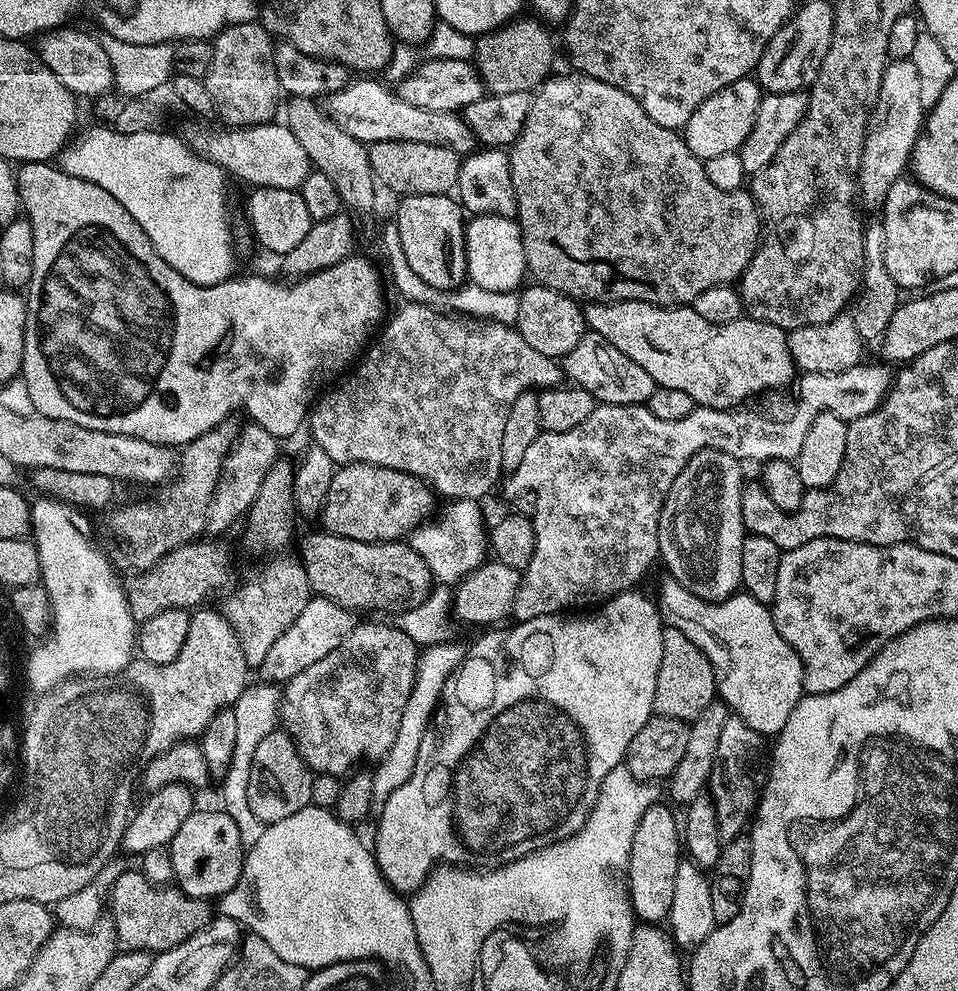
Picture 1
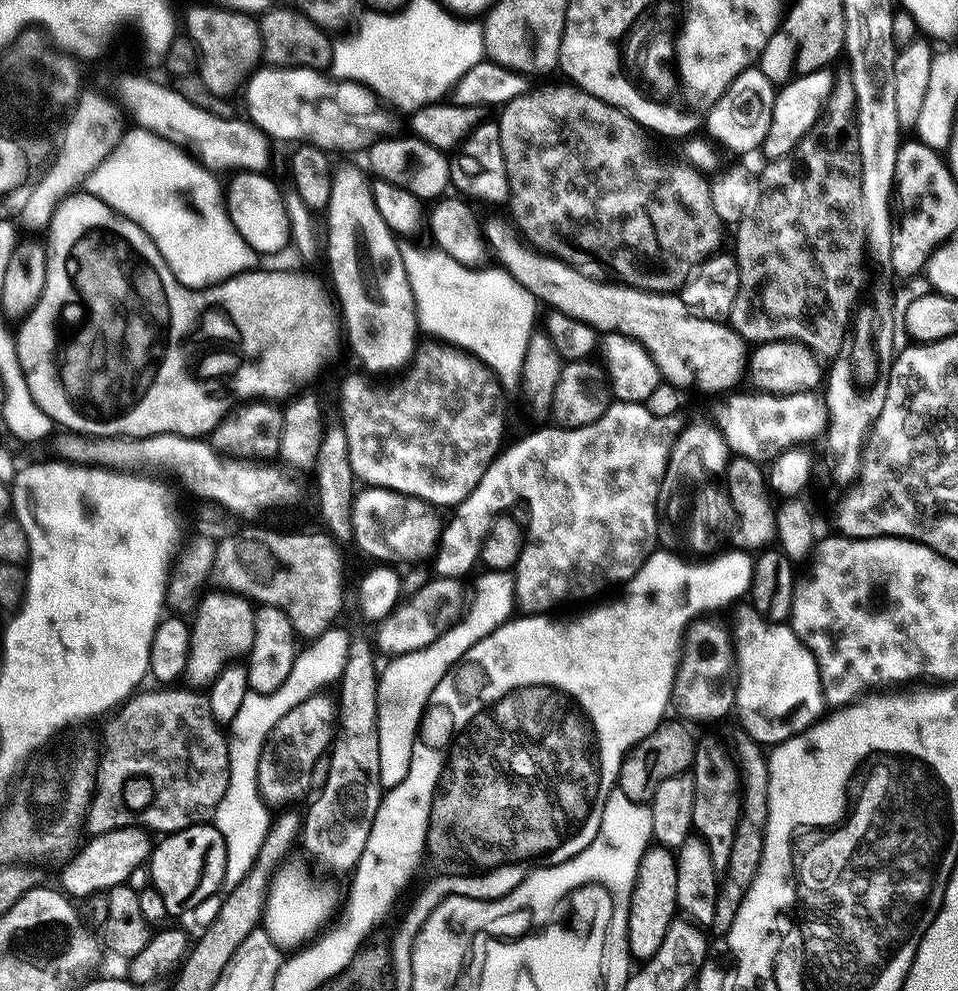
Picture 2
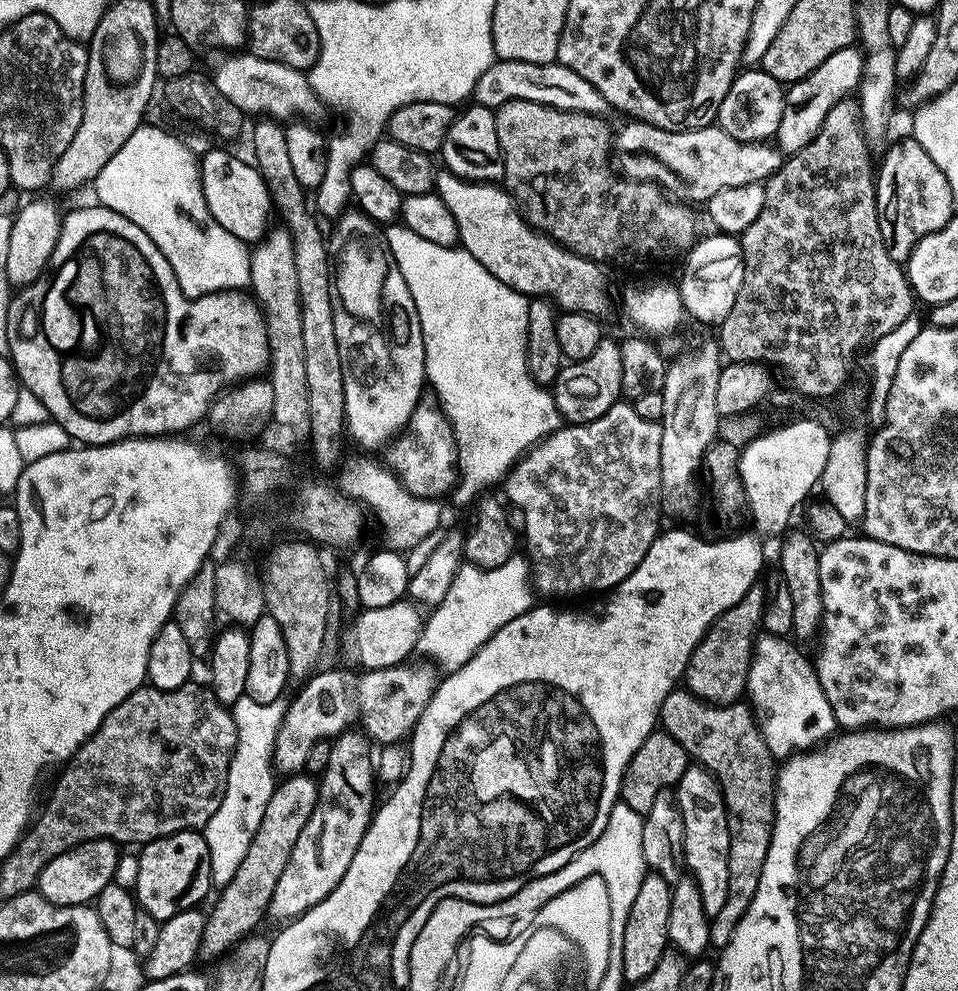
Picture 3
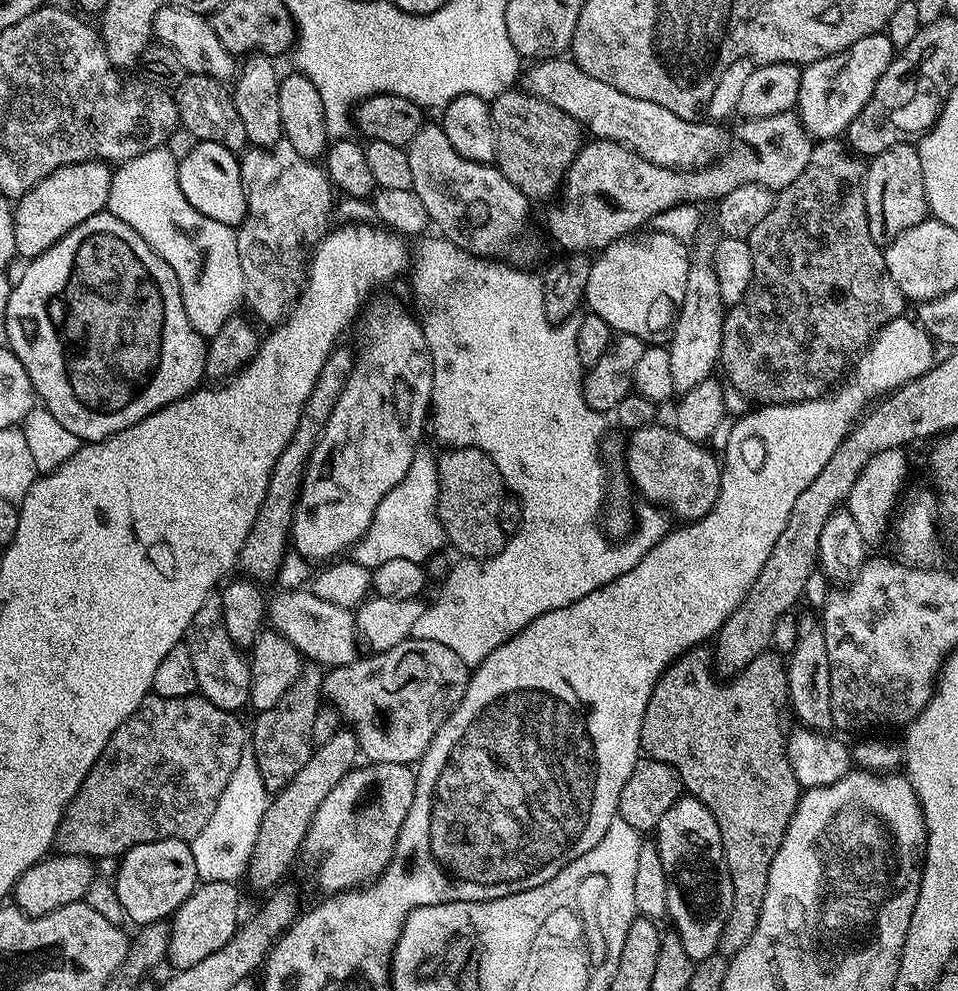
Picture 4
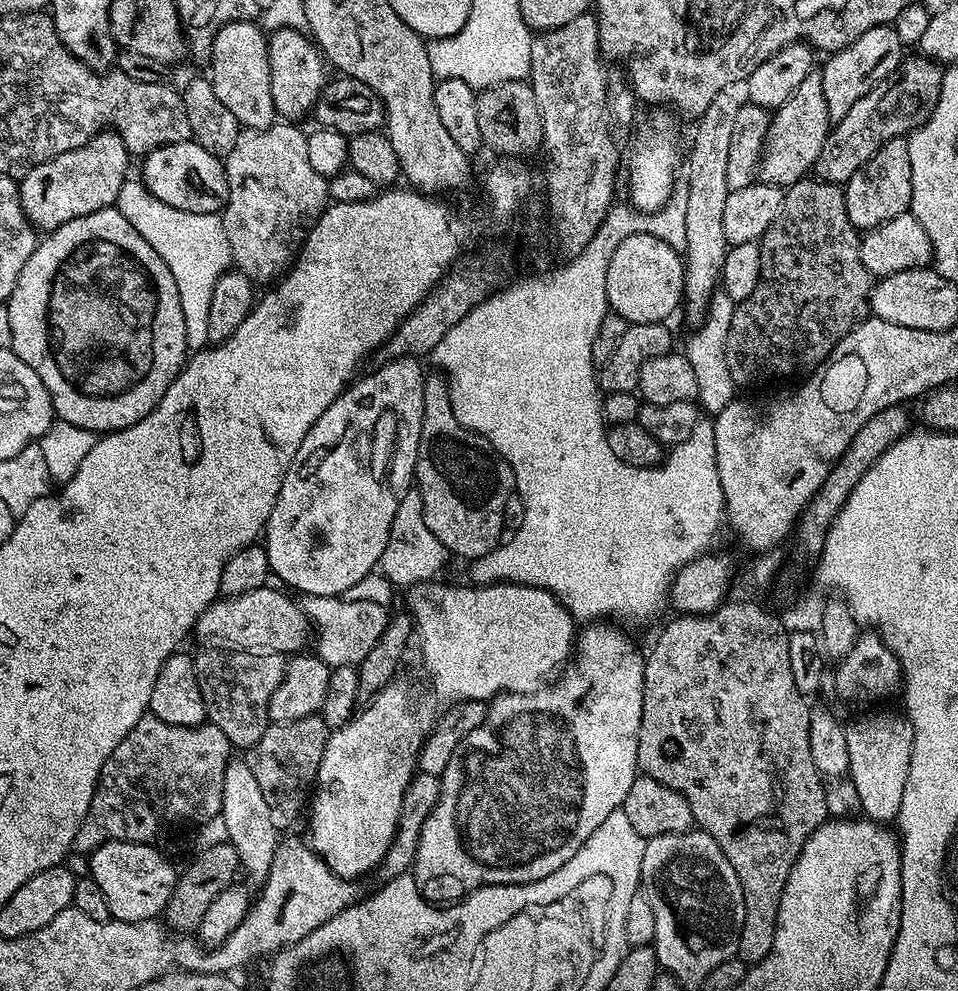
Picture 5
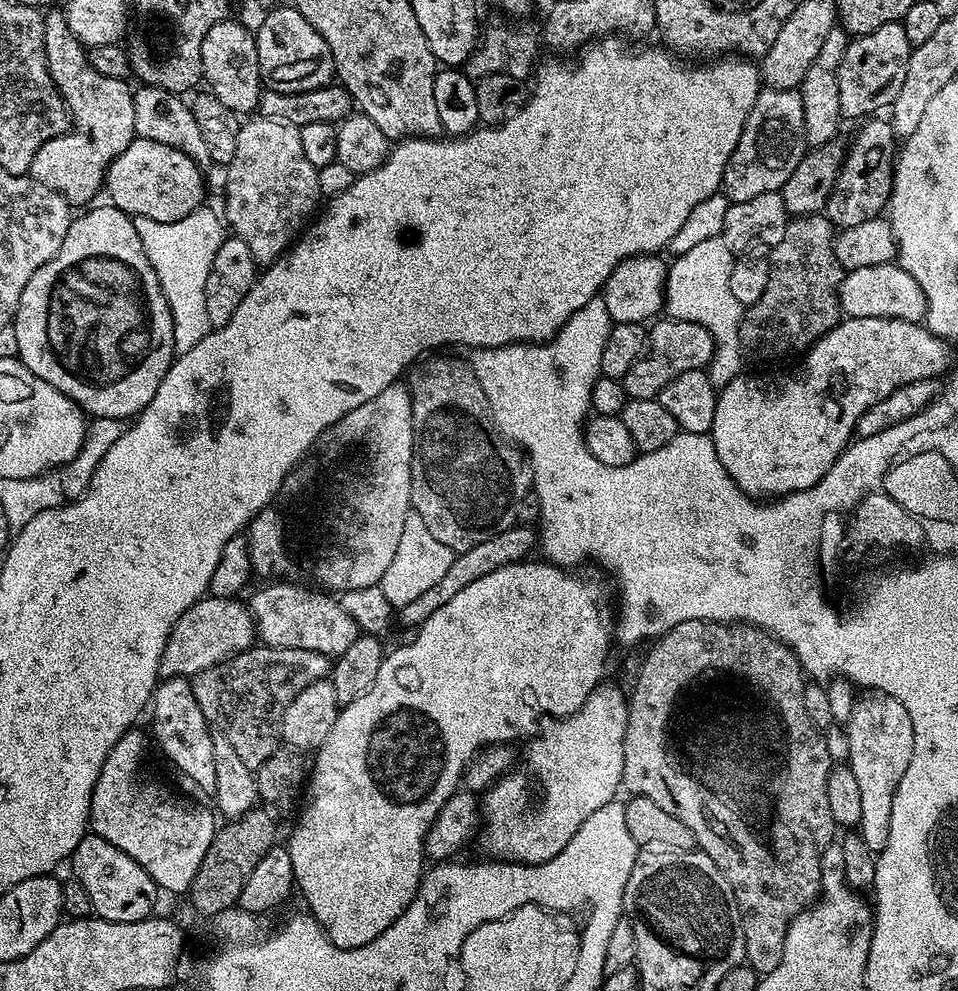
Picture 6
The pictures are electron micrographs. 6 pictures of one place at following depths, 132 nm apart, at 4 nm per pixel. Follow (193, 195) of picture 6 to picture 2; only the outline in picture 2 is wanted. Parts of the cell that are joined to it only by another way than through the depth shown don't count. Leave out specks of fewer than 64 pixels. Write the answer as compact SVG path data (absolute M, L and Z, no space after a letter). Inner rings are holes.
M237 172L226 184L228 216L234 222L238 234L246 238L249 246L258 254L280 252L289 247L291 236L290 219L287 217L285 193L264 172Z

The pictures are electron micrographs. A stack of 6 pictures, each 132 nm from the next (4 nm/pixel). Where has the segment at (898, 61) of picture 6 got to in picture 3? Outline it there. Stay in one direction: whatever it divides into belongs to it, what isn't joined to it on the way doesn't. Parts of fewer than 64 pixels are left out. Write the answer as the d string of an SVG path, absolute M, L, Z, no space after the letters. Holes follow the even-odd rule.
M856 46L838 50L838 54L830 54L830 58L826 58L826 62L822 62L822 66L814 70L814 74L787 89L782 122L774 137L781 153L791 154L802 150L802 146L806 146L818 134L822 122L826 122L826 114L834 110L837 102L849 99L859 89L864 58L864 52Z

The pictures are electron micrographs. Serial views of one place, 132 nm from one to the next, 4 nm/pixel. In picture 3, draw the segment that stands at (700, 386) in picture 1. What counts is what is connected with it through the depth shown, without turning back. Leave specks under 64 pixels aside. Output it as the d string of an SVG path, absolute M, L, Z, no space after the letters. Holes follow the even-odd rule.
M440 170L434 176L434 192L440 196L447 210L453 215L457 224L459 247L465 248L470 255L478 258L478 262L482 262L482 266L486 266L486 270L490 270L494 278L529 298L551 298L563 311L585 312L595 317L601 315L600 311L606 304L604 272L600 269L603 267L597 261L587 260L585 256L579 256L562 247L539 228L533 228L518 207L517 201L503 187L492 182L464 180L453 172Z

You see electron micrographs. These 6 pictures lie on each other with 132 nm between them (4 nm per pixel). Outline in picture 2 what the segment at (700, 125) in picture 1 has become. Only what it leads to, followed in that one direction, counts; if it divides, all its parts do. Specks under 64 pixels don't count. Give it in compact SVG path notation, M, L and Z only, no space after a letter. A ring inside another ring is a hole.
M753 66L742 70L734 82L725 89L722 98L714 102L714 106L708 112L706 132L717 145L729 148L732 152L752 152L761 147L766 138L766 130L770 128L770 118L774 112L777 89L762 74L759 66Z

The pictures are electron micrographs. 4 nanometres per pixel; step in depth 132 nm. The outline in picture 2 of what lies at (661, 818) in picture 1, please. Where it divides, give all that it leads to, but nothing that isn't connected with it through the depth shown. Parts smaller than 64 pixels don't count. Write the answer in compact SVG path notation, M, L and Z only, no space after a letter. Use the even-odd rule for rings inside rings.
M649 846L644 852L642 862L638 866L638 874L634 882L632 897L628 903L628 950L637 961L643 962L656 953L658 946L662 946L662 938L666 938L666 930L670 930L672 921L677 919L678 909L678 870L673 849L663 846Z

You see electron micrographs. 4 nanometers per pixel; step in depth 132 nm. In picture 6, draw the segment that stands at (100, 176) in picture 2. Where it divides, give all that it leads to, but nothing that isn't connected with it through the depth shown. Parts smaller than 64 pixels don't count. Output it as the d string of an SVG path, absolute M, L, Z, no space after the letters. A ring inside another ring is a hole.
M208 206L195 208L186 218L174 222L154 222L154 218L135 217L138 238L142 238L142 250L158 274L162 294L170 306L174 322L174 346L177 353L194 350L212 328L206 314L206 278L210 278L210 266L214 266L214 254L226 238L226 224L219 211L211 212Z

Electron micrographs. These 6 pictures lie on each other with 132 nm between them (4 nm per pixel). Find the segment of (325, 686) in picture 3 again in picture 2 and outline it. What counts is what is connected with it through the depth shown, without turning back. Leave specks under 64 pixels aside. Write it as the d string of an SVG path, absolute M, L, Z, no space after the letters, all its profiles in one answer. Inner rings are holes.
M326 695L310 696L284 714L264 744L258 761L257 790L273 809L295 805L295 800L313 791L314 762L329 751L334 737L334 700Z

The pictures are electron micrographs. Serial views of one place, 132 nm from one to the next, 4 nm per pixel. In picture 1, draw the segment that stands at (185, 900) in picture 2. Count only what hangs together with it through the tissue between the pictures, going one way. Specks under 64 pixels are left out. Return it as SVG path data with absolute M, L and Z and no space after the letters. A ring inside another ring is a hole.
M193 810L182 822L170 845L175 887L188 896L211 901L224 896L236 885L244 869L246 847L239 837L238 827L223 810L200 812Z

